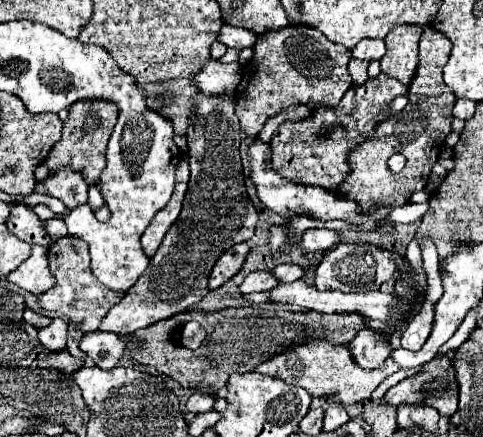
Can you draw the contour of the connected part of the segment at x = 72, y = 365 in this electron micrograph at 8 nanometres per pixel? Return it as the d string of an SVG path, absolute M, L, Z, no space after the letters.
M66 350L50 352L50 354L48 352L42 352L36 358L36 366L40 366L40 368L56 368L56 370L62 370L66 374L72 374L72 372L80 370L84 364L86 364L86 360L74 358Z

